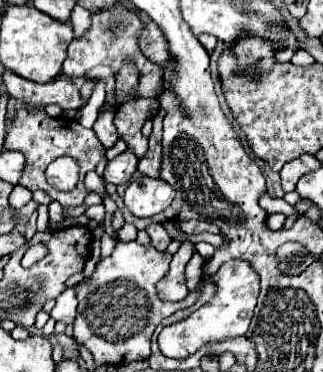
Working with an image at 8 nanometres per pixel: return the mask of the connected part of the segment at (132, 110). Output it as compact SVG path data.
M153 98L133 99L118 106L113 120L119 136L127 142L127 148L137 156L143 158L147 152L147 138L141 134L141 128L149 116L149 108L153 105Z

